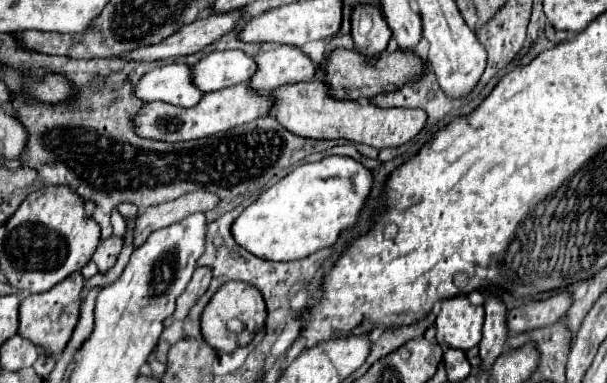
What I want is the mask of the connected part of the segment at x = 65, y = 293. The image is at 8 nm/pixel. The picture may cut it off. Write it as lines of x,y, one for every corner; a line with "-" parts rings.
79,271
57,283
53,289
39,293
39,295
29,295
21,301
19,307
19,335
33,341
39,349
41,355
57,357
63,353
67,341
71,339
71,333
77,325
79,319
79,307
81,307
81,293
83,293
85,279

